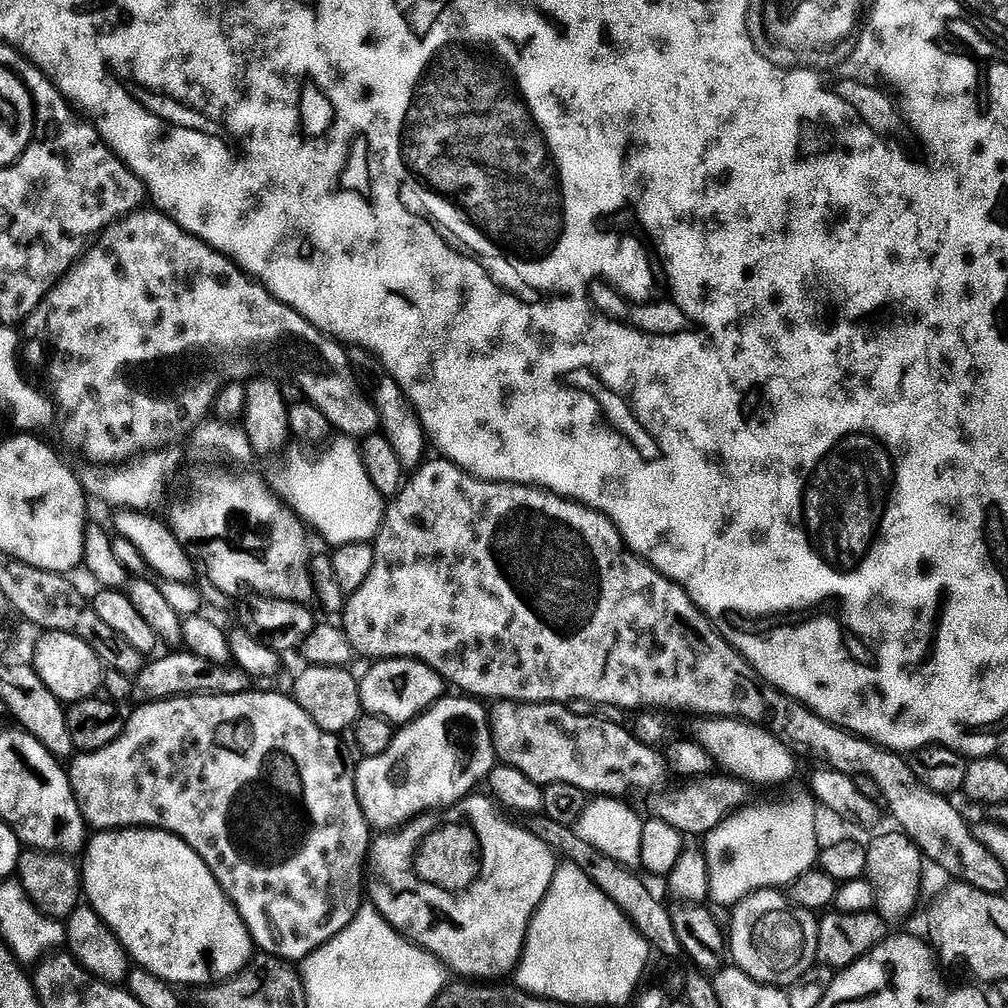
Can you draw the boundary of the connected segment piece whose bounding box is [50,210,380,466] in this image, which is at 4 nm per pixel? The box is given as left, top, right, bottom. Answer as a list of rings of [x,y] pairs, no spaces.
[[[133,210],[107,225],[99,233],[100,245],[89,252],[87,249],[50,289],[50,302],[53,302],[50,306],[52,332],[56,332],[56,348],[60,348],[54,373],[56,388],[60,392],[60,401],[64,403],[64,412],[68,412],[68,440],[72,440],[76,448],[84,448],[84,452],[88,452],[92,460],[104,460],[109,466],[135,461],[153,450],[163,449],[163,444],[174,439],[183,428],[195,429],[213,411],[216,396],[228,384],[248,382],[253,378],[281,378],[280,376],[289,376],[294,383],[301,384],[306,391],[312,392],[310,403],[327,418],[337,433],[345,437],[363,438],[373,435],[379,429],[380,419],[376,414],[376,407],[369,397],[367,400],[360,393],[356,376],[352,373],[354,368],[350,363],[349,353],[337,341],[319,332],[306,318],[302,318],[282,301],[275,300],[264,289],[264,285],[257,284],[251,276],[241,272],[227,256],[215,252],[204,241],[182,230],[169,216],[159,210],[144,211]]]

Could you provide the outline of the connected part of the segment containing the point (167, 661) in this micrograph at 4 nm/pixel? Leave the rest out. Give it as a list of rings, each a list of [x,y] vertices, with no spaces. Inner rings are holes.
[[[172,650],[168,654],[169,656],[160,656],[157,660],[149,659],[134,676],[131,681],[132,696],[137,705],[175,700],[178,696],[233,696],[249,691],[249,677],[237,669],[216,664],[187,650]]]

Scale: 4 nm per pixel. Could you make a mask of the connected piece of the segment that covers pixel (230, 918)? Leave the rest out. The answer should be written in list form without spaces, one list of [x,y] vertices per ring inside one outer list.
[[[146,827],[100,830],[95,835],[82,853],[82,892],[139,967],[173,986],[204,986],[236,976],[247,966],[254,955],[252,936],[206,862],[185,840]]]

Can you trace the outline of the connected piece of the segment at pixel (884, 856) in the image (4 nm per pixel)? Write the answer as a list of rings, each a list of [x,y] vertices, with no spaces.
[[[903,830],[896,832],[881,831],[872,841],[867,841],[866,847],[866,879],[873,890],[875,911],[883,920],[895,922],[904,920],[916,908],[916,903],[922,899],[921,882],[925,855],[920,851],[915,840]]]

